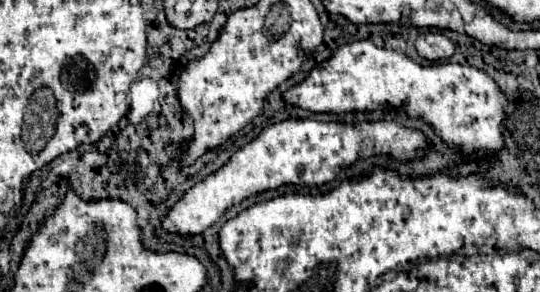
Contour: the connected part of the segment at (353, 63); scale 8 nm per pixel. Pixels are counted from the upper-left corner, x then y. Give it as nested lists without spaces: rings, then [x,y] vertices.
[[[369,39],[335,49],[329,59],[311,69],[301,85],[287,89],[283,101],[313,113],[373,111],[383,105],[403,107],[411,117],[419,117],[433,125],[435,133],[449,147],[465,155],[481,155],[503,147],[501,125],[505,117],[505,95],[487,73],[457,63],[423,67],[405,53],[375,47]]]

